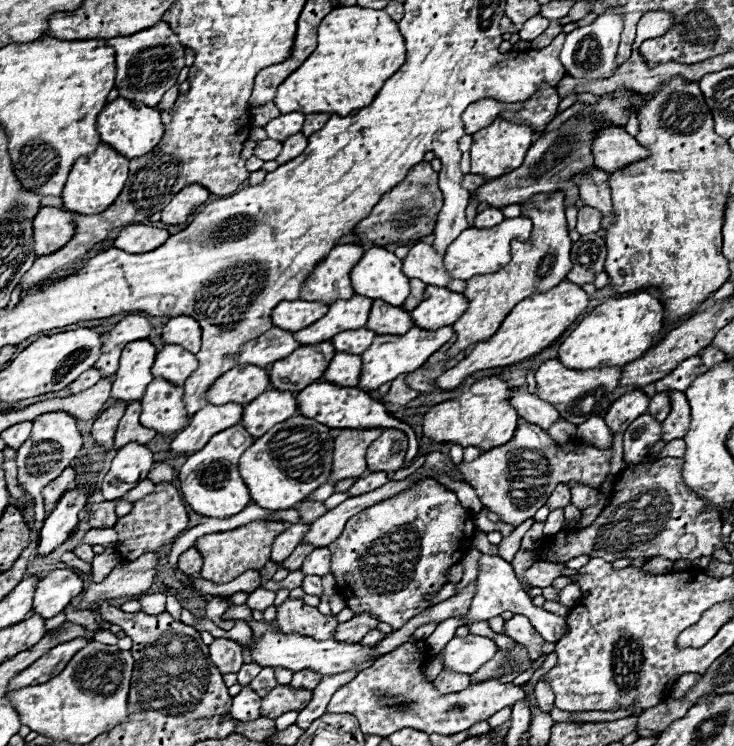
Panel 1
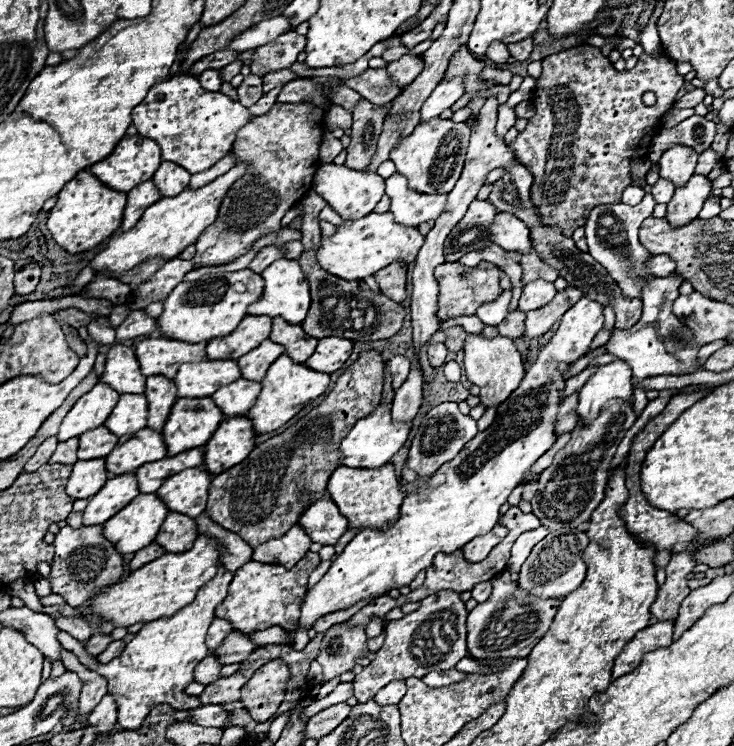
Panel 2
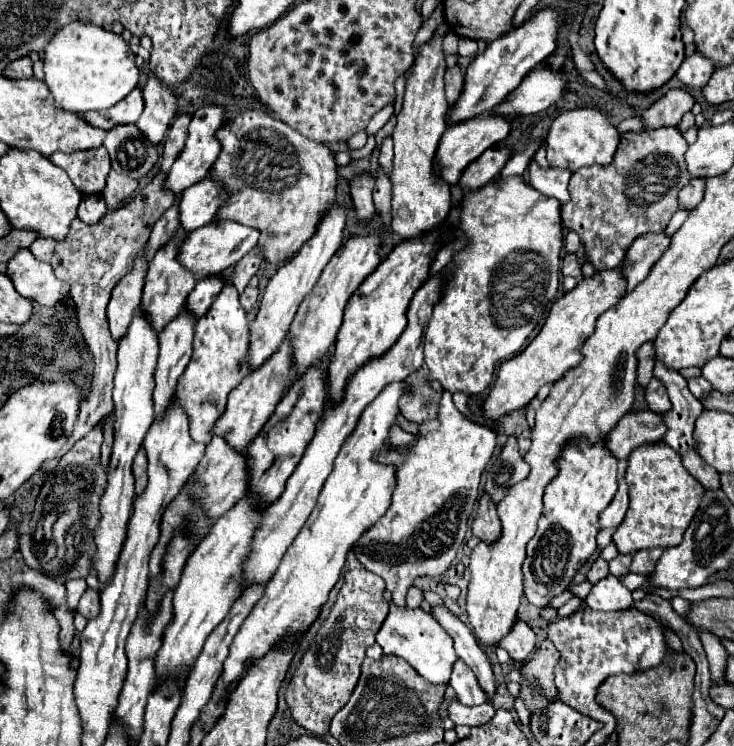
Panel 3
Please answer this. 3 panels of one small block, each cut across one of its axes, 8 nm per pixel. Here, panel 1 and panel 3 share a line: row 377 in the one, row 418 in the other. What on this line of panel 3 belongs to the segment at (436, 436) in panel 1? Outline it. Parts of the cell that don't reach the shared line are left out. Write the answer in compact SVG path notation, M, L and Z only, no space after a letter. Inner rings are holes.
M622 266L612 270L596 270L590 278L582 278L574 290L566 292L560 300L552 304L538 336L526 346L526 350L522 350L518 356L500 366L498 380L494 382L484 402L486 418L498 420L500 416L512 410L524 408L544 384L554 384L566 374L566 370L578 364L578 360L582 358L580 348L586 342L586 338L594 332L600 314L616 306L626 294L626 278L622 272Z

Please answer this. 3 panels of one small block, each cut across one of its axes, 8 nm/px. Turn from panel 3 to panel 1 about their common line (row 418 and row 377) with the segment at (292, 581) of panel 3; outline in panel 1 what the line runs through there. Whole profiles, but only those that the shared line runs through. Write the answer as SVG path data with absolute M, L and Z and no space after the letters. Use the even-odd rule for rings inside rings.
M444 326L438 330L422 330L422 328L410 328L404 336L376 336L372 346L362 354L362 374L358 388L360 390L376 390L386 382L392 382L400 374L410 374L416 368L420 368L442 344L446 344L452 336L452 326Z

